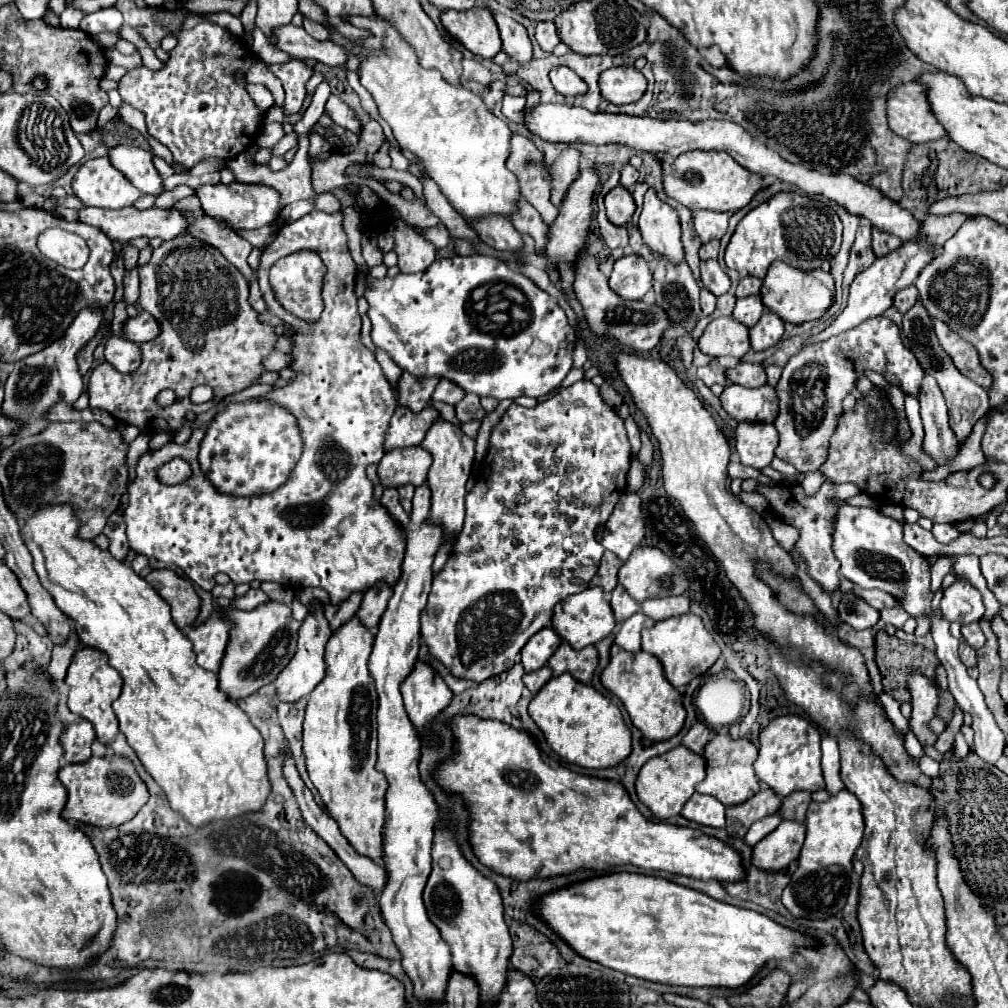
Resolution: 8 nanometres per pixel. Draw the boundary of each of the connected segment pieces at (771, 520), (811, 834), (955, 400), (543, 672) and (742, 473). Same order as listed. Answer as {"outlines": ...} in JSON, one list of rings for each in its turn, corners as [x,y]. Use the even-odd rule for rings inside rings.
{"outlines":[[[[770,511],[765,512],[764,519],[770,527],[775,540],[785,550],[790,551],[799,539],[799,530],[781,522]]],[[[841,790],[827,802],[811,802],[805,818],[805,842],[801,848],[797,872],[791,874],[789,884],[781,894],[781,904],[795,918],[827,920],[843,910],[849,894],[849,878],[853,872],[853,856],[863,838],[863,814],[859,800]]],[[[917,300],[915,306],[911,308],[911,312],[905,312],[903,314],[903,324],[901,324],[901,330],[905,334],[905,338],[909,340],[909,348],[911,352],[917,356],[917,362],[927,368],[927,372],[931,372],[935,376],[935,380],[941,384],[939,388],[943,390],[943,396],[945,396],[945,402],[947,402],[947,408],[949,408],[949,420],[951,420],[951,428],[957,436],[957,440],[965,440],[971,430],[973,430],[973,424],[983,416],[987,414],[989,410],[989,396],[987,392],[977,386],[975,382],[971,382],[969,378],[965,378],[951,362],[951,358],[943,352],[943,348],[939,348],[939,340],[935,340],[935,332],[931,328],[931,318],[927,314],[927,310],[923,308],[923,302]]],[[[543,666],[543,668],[535,670],[535,672],[525,674],[525,676],[523,676],[523,682],[525,682],[525,686],[531,690],[531,694],[537,694],[537,692],[549,682],[549,678],[551,678],[551,670],[549,670],[547,666]]],[[[731,458],[731,462],[727,464],[729,468],[727,468],[727,472],[729,472],[729,476],[731,478],[741,478],[741,480],[745,480],[745,478],[753,478],[753,480],[759,480],[759,482],[763,482],[763,484],[771,484],[771,480],[767,478],[767,476],[763,476],[759,470],[755,470],[755,468],[747,468],[747,466],[743,466],[737,458]]]]}

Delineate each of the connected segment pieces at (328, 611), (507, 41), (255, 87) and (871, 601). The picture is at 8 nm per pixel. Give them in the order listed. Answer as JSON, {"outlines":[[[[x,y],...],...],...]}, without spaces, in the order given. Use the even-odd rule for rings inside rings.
{"outlines":[[[[355,592],[355,594],[351,594],[345,602],[337,604],[337,606],[333,606],[333,604],[325,606],[325,616],[327,616],[331,628],[337,630],[343,622],[347,622],[351,616],[355,616],[355,612],[357,612],[359,606],[361,606],[361,600],[363,600],[363,592],[359,592],[359,594]]],[[[493,12],[493,18],[499,26],[501,32],[501,40],[503,40],[503,50],[519,64],[525,64],[531,60],[533,52],[531,52],[531,40],[527,36],[525,26],[521,26],[519,22],[515,22],[513,18]]],[[[247,83],[245,87],[254,102],[262,110],[267,110],[274,105],[271,92],[264,85]]],[[[859,590],[857,596],[861,600],[865,600],[869,606],[883,610],[883,608],[893,608],[899,606],[899,602],[893,596],[887,596],[887,592],[879,592],[879,590]]]]}

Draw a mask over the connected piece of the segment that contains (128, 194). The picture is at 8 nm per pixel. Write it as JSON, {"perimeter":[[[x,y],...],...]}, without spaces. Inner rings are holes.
{"perimeter":[[[109,158],[87,160],[75,174],[71,188],[85,206],[99,208],[127,208],[133,206],[141,192],[121,176]],[[97,202],[97,204],[95,204]]]}

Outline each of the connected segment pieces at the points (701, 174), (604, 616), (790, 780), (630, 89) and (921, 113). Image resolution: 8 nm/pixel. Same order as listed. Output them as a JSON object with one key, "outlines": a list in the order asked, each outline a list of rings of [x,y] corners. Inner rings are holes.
{"outlines":[[[[695,150],[677,156],[673,164],[663,164],[663,184],[667,196],[691,210],[715,210],[715,212],[737,212],[745,208],[763,186],[763,176],[749,172],[739,166],[727,152],[705,152]]],[[[587,588],[579,594],[571,594],[563,600],[559,600],[553,608],[553,618],[551,618],[553,630],[571,644],[573,650],[581,650],[589,644],[597,644],[605,636],[609,636],[615,628],[615,616],[611,612],[609,600],[605,598],[601,588]]],[[[779,716],[769,722],[759,734],[759,756],[755,760],[755,774],[775,794],[787,796],[795,790],[817,792],[825,788],[821,772],[821,734],[813,722],[801,716]]],[[[615,66],[599,76],[601,96],[611,104],[631,104],[647,90],[647,78],[633,66]]],[[[917,82],[899,84],[887,94],[887,120],[897,136],[915,144],[947,136],[931,114],[925,88]]]]}

